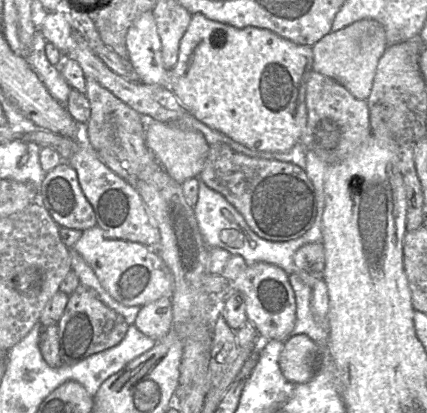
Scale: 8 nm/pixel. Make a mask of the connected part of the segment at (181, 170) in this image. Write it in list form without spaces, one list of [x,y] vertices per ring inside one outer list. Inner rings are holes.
[[[156,120],[146,121],[144,140],[155,160],[179,184],[189,178],[198,177],[209,149],[209,145],[199,132],[180,129],[174,125]]]

